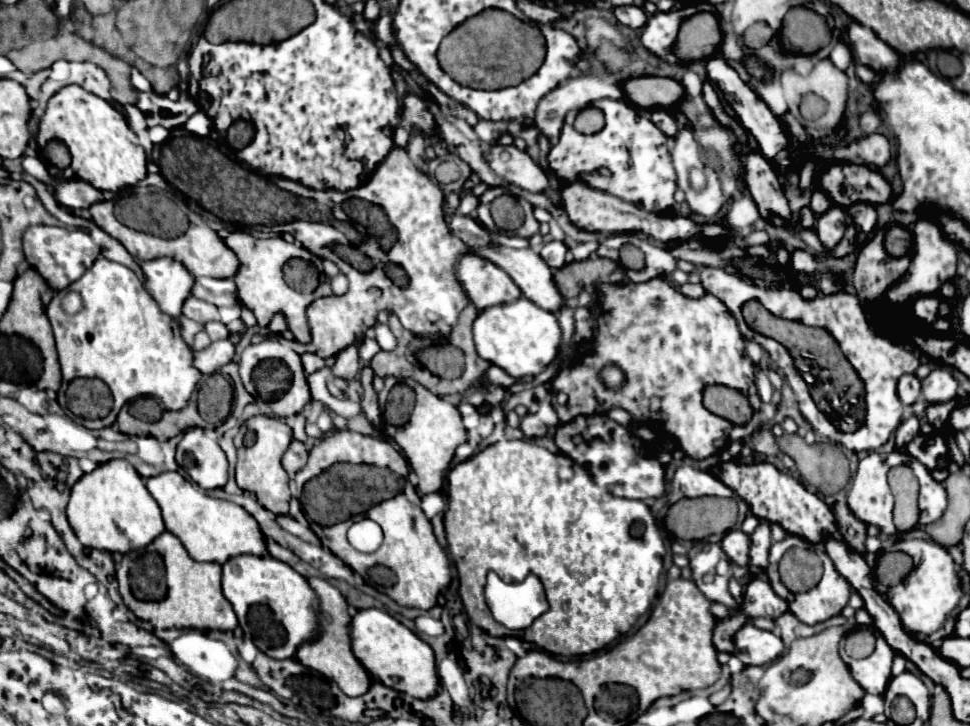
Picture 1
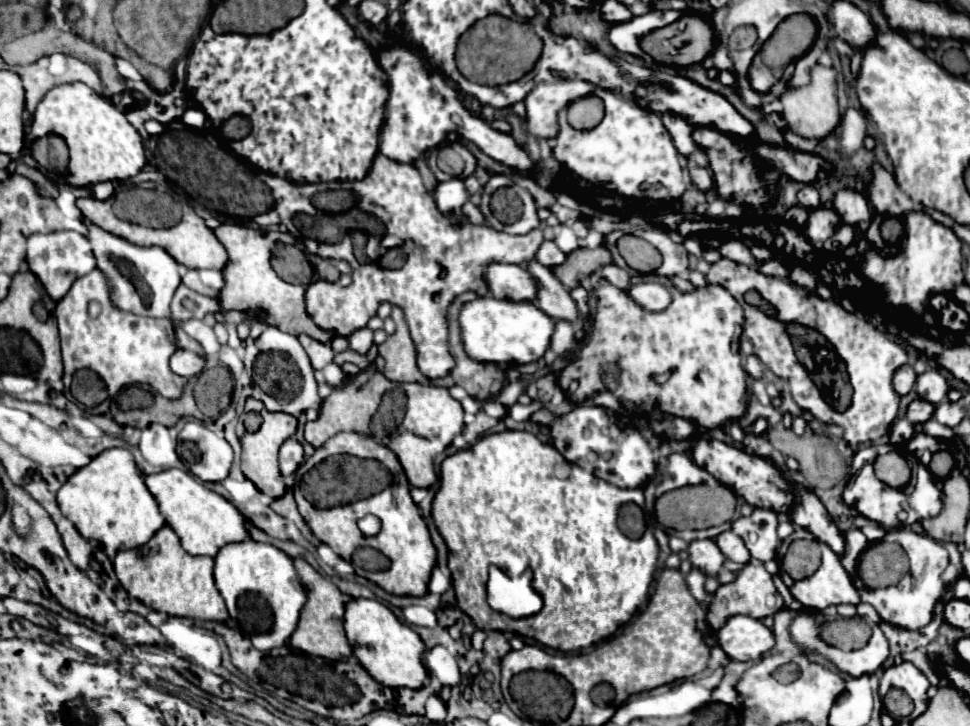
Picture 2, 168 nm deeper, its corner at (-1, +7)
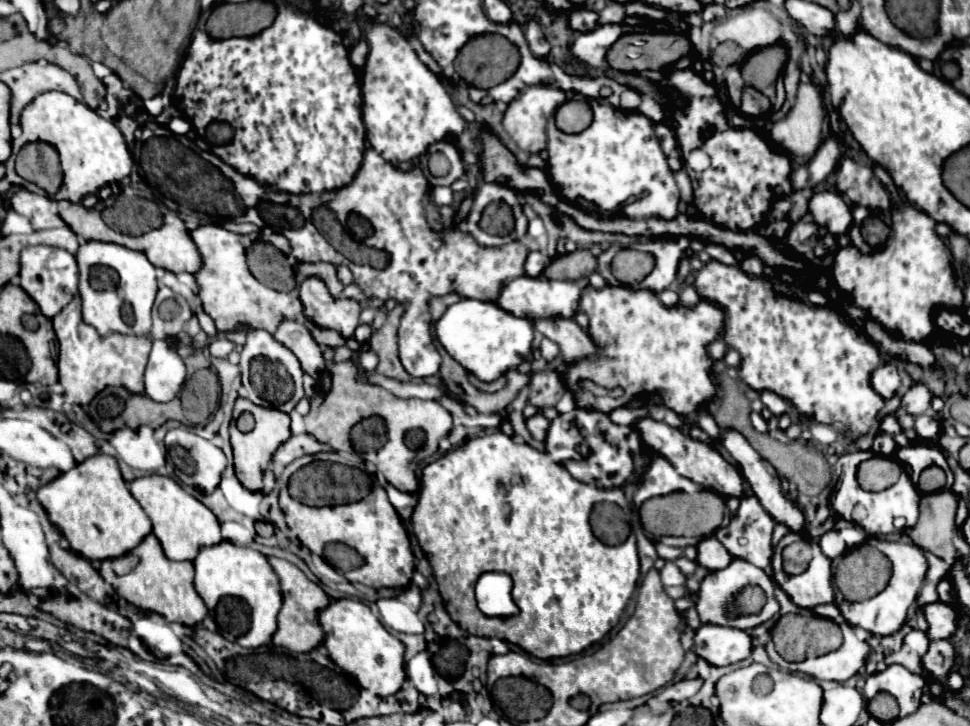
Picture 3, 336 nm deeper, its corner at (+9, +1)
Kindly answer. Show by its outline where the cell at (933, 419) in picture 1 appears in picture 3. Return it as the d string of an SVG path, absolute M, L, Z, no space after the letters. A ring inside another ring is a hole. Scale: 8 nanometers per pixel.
M886 415L886 417L882 419L880 429L882 429L884 433L890 433L890 435L896 435L896 433L900 433L900 431L902 431L902 427L900 427L898 419L896 419L896 417L892 417L892 415Z

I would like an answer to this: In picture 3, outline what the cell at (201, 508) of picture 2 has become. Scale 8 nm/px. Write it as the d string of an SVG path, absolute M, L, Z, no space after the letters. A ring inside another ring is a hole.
M148 475L134 479L130 483L130 493L142 505L146 515L152 521L152 533L160 541L164 555L172 561L194 561L200 547L216 545L222 541L220 523L208 507L204 507L198 499L188 495L174 479L162 475Z

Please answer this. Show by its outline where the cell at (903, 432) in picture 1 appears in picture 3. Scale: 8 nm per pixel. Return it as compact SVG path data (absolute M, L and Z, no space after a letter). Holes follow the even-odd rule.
M878 433L874 437L874 443L872 443L872 453L876 455L892 455L896 451L896 443L894 443L894 437L888 435L888 433Z

